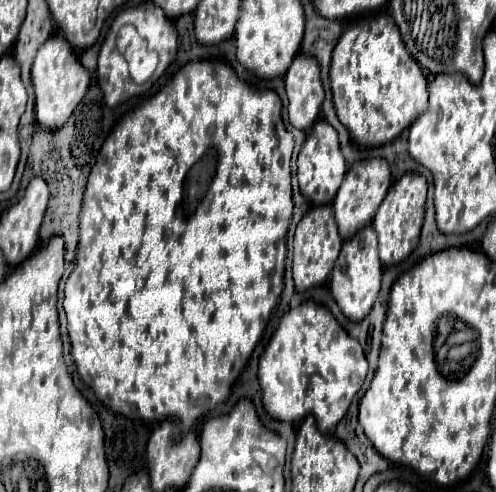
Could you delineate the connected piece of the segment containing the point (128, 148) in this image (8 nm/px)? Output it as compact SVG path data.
M193 61L187 63L169 85L165 85L151 101L129 113L107 137L99 151L97 163L89 173L89 183L79 217L79 245L75 257L75 269L65 285L65 313L71 339L71 355L77 365L79 377L95 391L111 411L125 417L139 417L149 421L173 419L177 423L175 433L191 431L207 411L225 403L231 395L231 387L239 373L247 365L255 345L259 343L263 329L269 321L273 307L279 303L283 289L287 229L293 213L291 199L291 161L293 137L287 133L281 121L279 95L261 95L243 83L231 65L221 61Z

